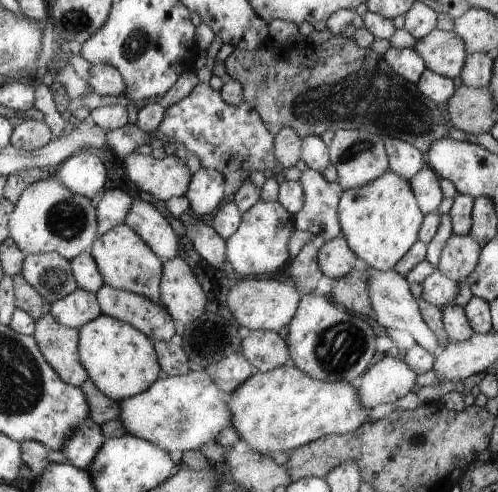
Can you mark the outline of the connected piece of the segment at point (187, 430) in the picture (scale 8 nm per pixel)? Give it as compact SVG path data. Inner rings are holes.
M204 369L188 374L162 377L143 393L120 401L119 418L128 434L171 452L188 453L214 442L221 430L233 426L227 407L231 394L225 392Z

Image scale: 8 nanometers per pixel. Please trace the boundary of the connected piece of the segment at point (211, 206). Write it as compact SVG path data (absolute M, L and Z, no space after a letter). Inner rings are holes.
M200 167L191 174L191 182L184 198L196 216L206 216L216 211L228 199L226 186L221 172Z

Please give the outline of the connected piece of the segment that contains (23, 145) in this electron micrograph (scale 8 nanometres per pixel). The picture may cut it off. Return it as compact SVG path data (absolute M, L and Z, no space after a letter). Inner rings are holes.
M23 119L22 123L15 127L9 143L23 151L35 151L42 149L52 139L50 127L44 124L44 121Z

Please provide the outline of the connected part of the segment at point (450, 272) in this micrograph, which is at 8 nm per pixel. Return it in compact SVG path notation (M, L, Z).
M470 234L452 235L442 249L437 270L445 277L459 283L476 268L481 246Z

